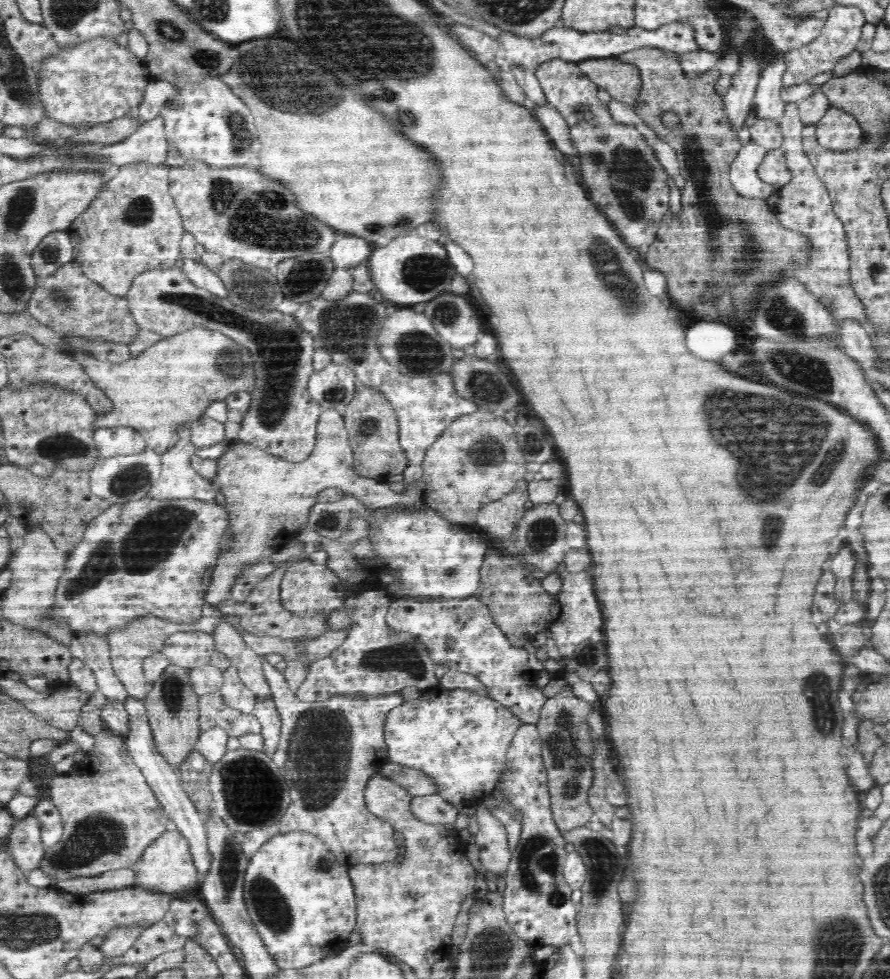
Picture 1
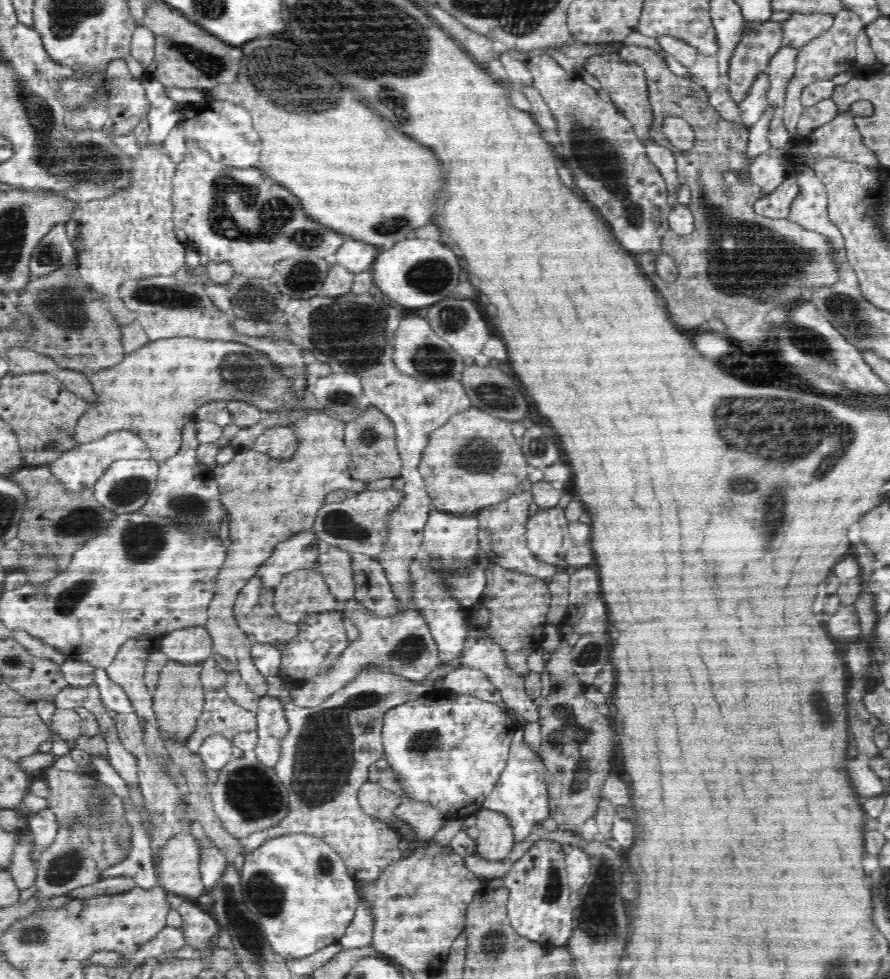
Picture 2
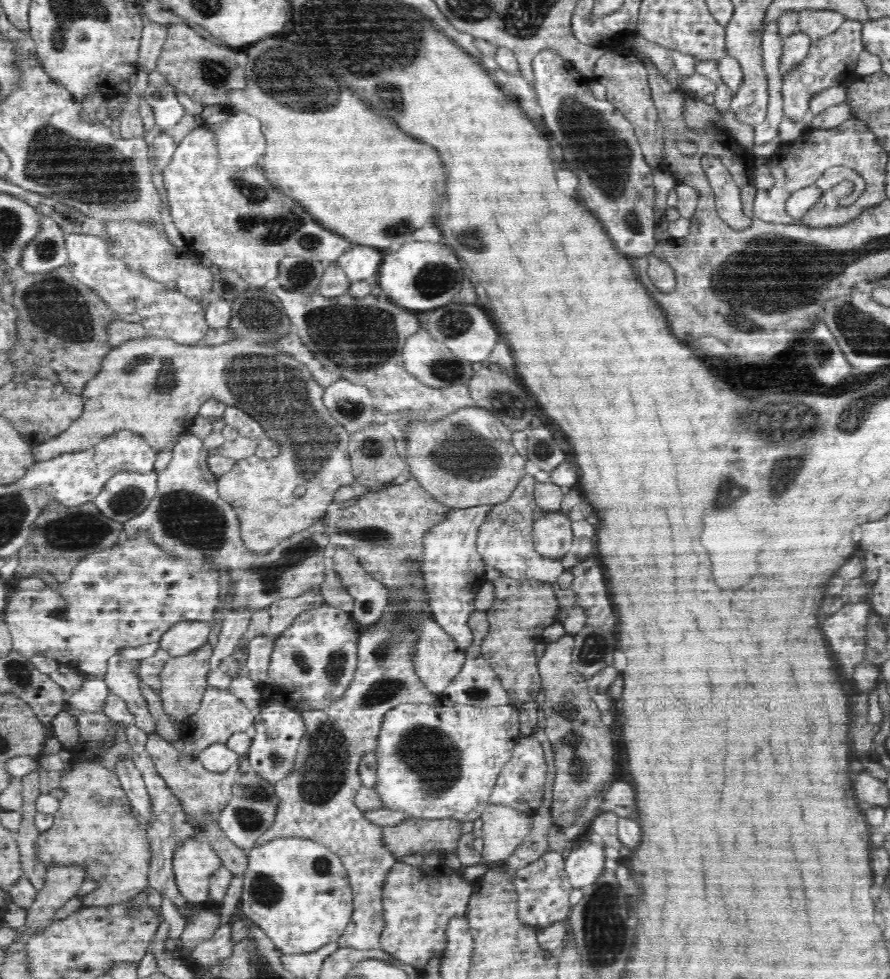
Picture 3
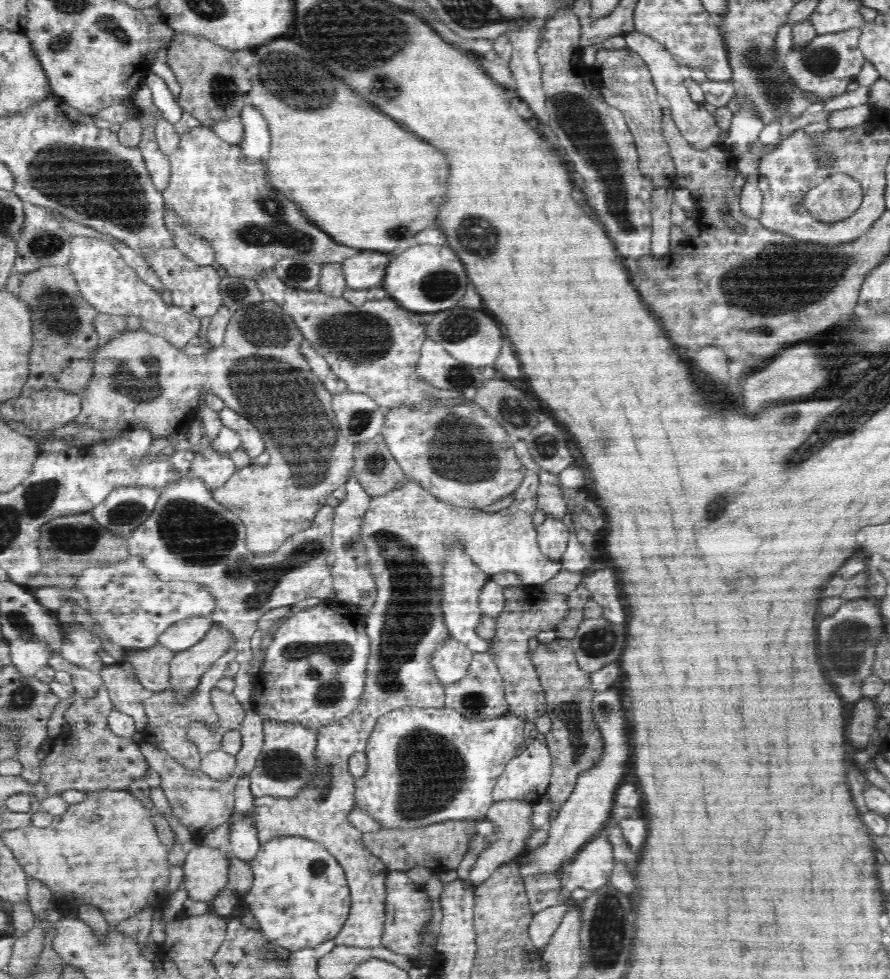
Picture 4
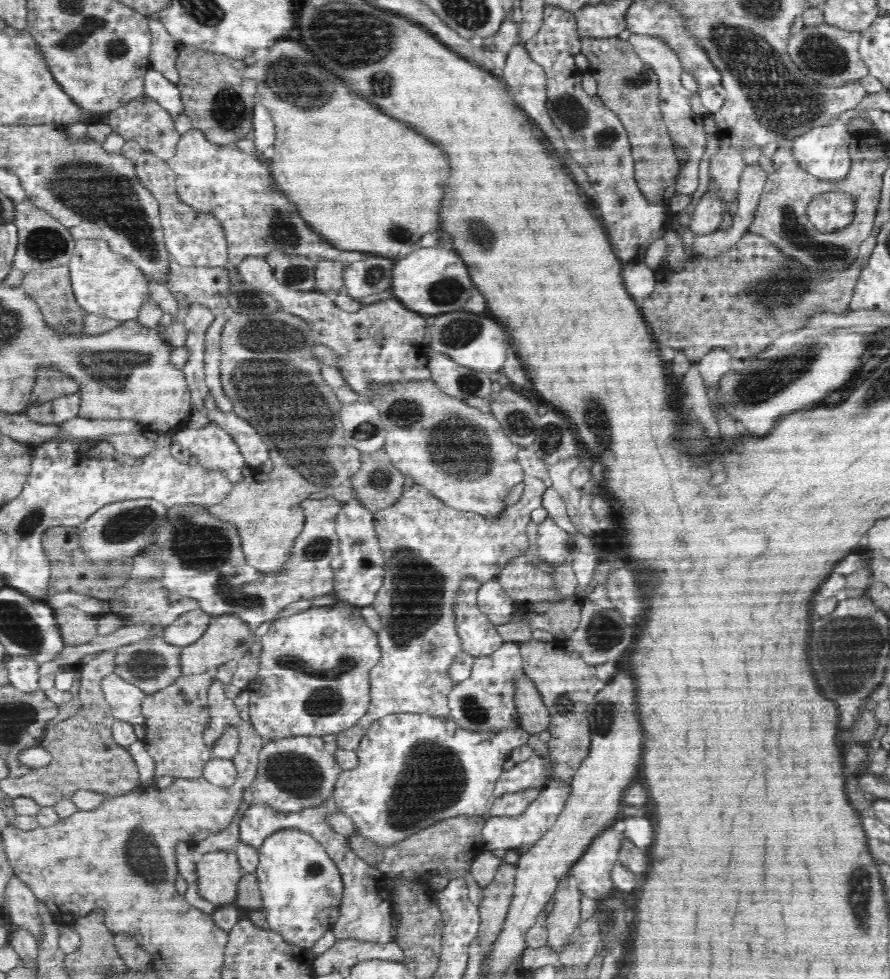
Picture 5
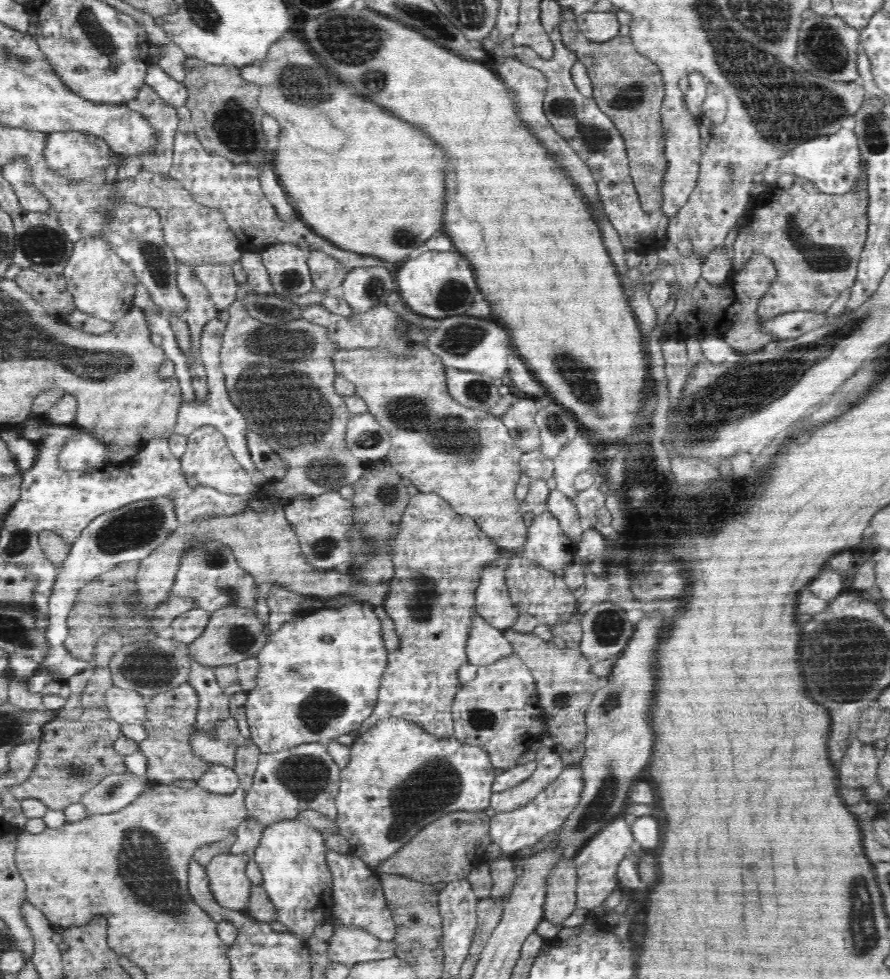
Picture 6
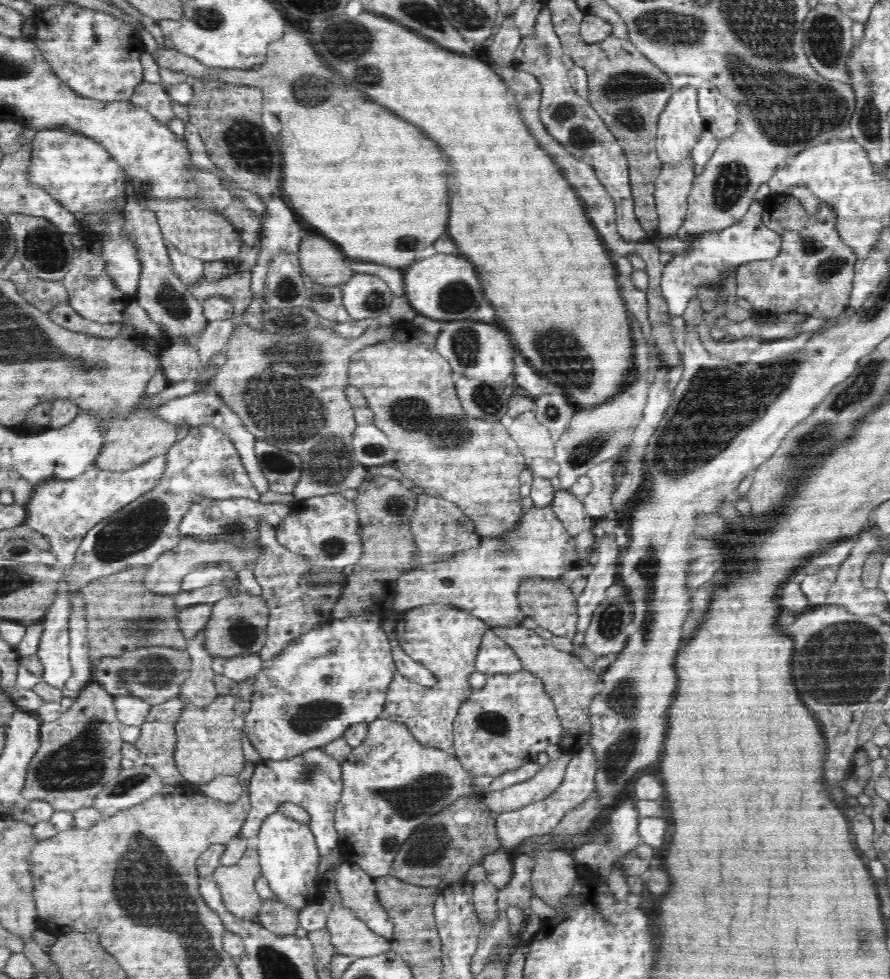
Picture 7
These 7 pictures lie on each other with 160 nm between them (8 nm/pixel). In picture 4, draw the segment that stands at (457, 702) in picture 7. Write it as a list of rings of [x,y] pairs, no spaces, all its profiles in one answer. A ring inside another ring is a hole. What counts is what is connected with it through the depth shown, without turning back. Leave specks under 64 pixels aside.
[[[534,472],[525,474],[525,478],[514,492],[514,502],[498,512],[484,512],[481,509],[471,509],[454,506],[452,503],[436,498],[419,482],[407,480],[405,485],[394,489],[384,496],[371,498],[368,512],[362,516],[360,524],[360,541],[366,547],[368,567],[374,575],[377,595],[374,606],[364,619],[366,633],[370,639],[370,656],[366,666],[366,686],[360,704],[356,710],[344,718],[332,721],[330,726],[322,726],[317,731],[316,761],[318,772],[312,776],[310,784],[306,784],[296,798],[276,798],[264,795],[255,798],[254,827],[261,844],[272,841],[275,837],[300,836],[318,842],[339,862],[344,870],[347,885],[351,894],[351,909],[342,925],[340,932],[333,938],[334,943],[344,946],[367,948],[383,947],[382,937],[385,925],[385,900],[387,896],[386,882],[390,872],[388,867],[376,855],[364,849],[362,833],[348,823],[348,814],[355,804],[355,779],[350,774],[348,759],[352,754],[364,751],[372,730],[383,714],[391,710],[408,706],[441,708],[445,706],[445,686],[438,681],[436,671],[432,668],[430,658],[436,648],[450,637],[448,627],[442,614],[441,594],[442,572],[444,558],[448,554],[448,543],[459,542],[464,546],[464,552],[470,556],[484,574],[498,572],[516,572],[522,578],[524,585],[541,585],[556,576],[563,565],[559,561],[548,560],[537,543],[537,530],[532,524],[532,515],[537,508],[537,490],[540,481]]]

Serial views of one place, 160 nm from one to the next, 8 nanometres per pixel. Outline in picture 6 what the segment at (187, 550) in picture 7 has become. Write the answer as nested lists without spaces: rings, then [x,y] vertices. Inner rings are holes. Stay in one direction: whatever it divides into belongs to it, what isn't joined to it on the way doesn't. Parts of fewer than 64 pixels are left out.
[[[240,298],[234,299],[226,311],[229,313],[228,327],[220,352],[225,388],[231,402],[244,415],[249,430],[262,436],[268,446],[284,458],[288,472],[282,480],[266,481],[269,486],[266,493],[264,484],[257,488],[256,498],[264,504],[264,510],[260,512],[246,506],[244,512],[234,516],[181,523],[166,538],[166,542],[140,564],[136,586],[140,588],[142,604],[134,604],[136,610],[154,610],[160,602],[164,602],[172,590],[172,582],[186,550],[190,550],[194,542],[208,540],[227,545],[240,568],[247,570],[260,584],[280,583],[292,592],[308,596],[332,598],[350,595],[366,604],[380,606],[388,594],[388,584],[366,585],[350,574],[341,574],[336,570],[320,571],[309,565],[283,510],[298,494],[319,497],[360,480],[364,474],[360,460],[352,456],[348,442],[344,442],[350,413],[344,398],[336,393],[334,386],[337,372],[333,357],[339,348],[330,342],[324,328],[304,318],[278,325],[264,324],[250,316],[246,303]]]

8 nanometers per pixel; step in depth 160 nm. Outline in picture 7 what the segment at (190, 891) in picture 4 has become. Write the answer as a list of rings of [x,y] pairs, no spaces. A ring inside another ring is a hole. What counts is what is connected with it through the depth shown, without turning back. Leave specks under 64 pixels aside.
[[[252,844],[244,856],[234,866],[218,866],[214,872],[213,880],[220,889],[222,900],[226,908],[237,918],[248,919],[250,921],[257,919],[260,906],[262,906],[261,898],[255,889],[258,878],[261,878],[261,867],[258,858],[258,851]]]

